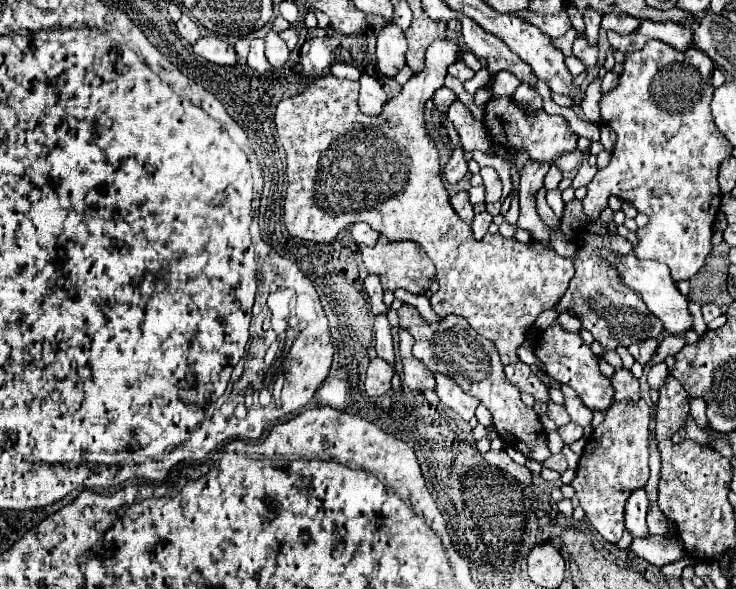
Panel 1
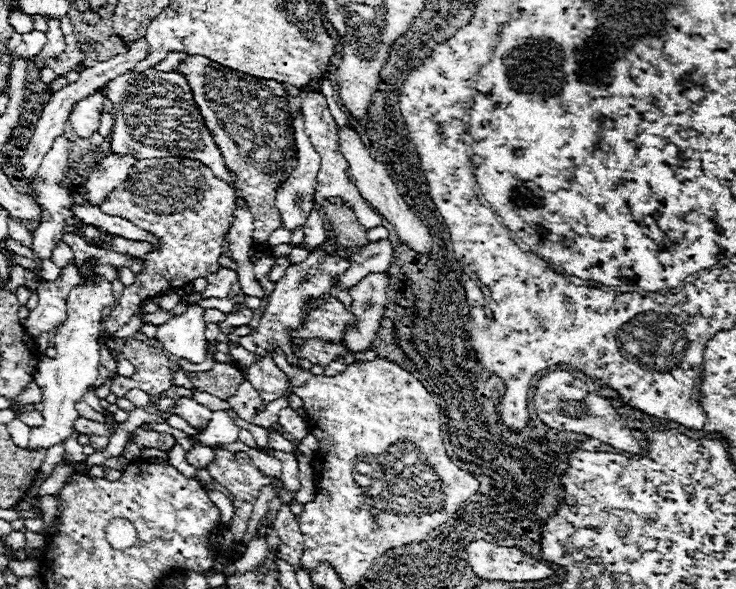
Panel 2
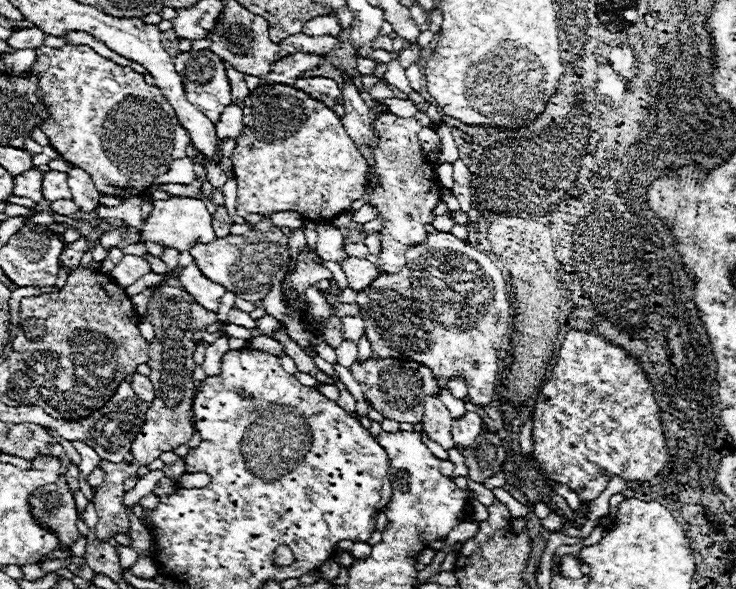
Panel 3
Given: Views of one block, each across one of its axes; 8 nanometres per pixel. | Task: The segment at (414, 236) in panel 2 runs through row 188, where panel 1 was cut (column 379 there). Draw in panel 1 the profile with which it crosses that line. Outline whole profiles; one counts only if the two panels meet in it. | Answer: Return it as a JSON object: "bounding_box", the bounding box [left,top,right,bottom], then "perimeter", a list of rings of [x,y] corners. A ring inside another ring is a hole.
{"bounding_box":[366,358,394,398],"perimeter":[[[374,358],[368,366],[368,374],[366,374],[366,394],[372,398],[384,396],[390,390],[390,380],[394,376],[394,366],[384,362],[382,358]]]}

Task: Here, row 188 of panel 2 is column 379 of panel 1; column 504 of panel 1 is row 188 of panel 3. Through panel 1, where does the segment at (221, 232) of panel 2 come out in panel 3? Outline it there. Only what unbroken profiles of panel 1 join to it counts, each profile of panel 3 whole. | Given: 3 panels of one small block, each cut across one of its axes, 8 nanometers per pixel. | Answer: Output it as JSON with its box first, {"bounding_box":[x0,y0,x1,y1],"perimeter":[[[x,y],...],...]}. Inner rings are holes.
{"bounding_box":[232,84,368,223],"perimeter":[[[260,84],[246,96],[242,106],[242,136],[232,152],[234,176],[238,182],[238,214],[274,214],[294,210],[314,223],[326,222],[358,200],[364,192],[368,164],[348,138],[342,122],[320,100],[286,84]]]}

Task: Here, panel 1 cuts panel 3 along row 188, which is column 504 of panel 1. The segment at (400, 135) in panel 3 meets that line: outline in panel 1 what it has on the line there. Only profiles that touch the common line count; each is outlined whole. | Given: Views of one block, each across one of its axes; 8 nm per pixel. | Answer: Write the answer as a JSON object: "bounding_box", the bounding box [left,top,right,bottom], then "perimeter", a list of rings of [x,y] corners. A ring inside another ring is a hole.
{"bounding_box":[398,304,550,462],"perimeter":[[[404,304],[398,310],[398,316],[400,316],[400,328],[408,330],[416,340],[414,356],[430,372],[448,374],[450,378],[456,380],[456,384],[460,384],[460,388],[466,394],[482,400],[486,404],[486,408],[492,412],[494,428],[504,442],[518,448],[530,460],[544,462],[550,458],[550,450],[546,446],[546,430],[542,428],[536,412],[520,400],[520,390],[512,382],[508,382],[508,378],[502,370],[502,362],[500,362],[492,342],[488,342],[486,338],[476,334],[476,330],[472,330],[464,318],[444,316],[442,322],[428,324],[418,314],[418,310],[408,304]]]}

